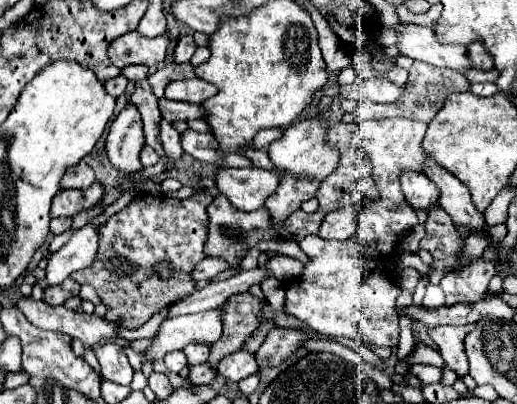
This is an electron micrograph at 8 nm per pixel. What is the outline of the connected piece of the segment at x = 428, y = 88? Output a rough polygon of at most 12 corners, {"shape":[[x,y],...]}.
{"shape":[[411,65],[407,87],[395,103],[361,101],[365,119],[429,123],[451,93],[469,91],[457,71]]}

